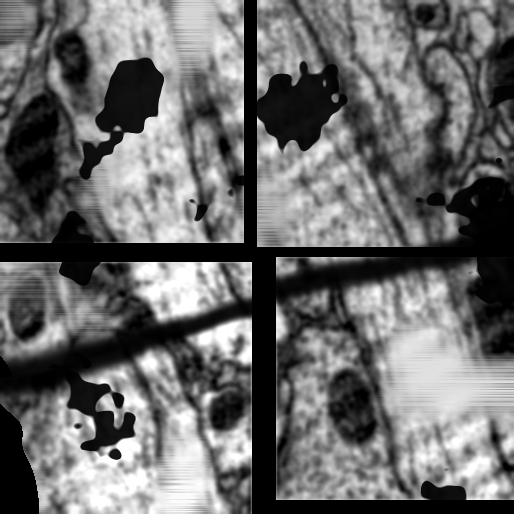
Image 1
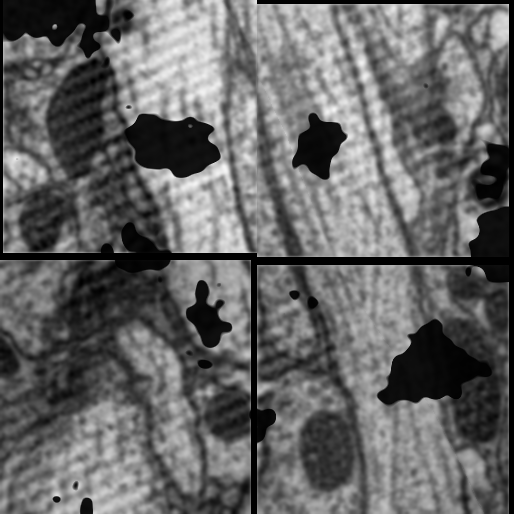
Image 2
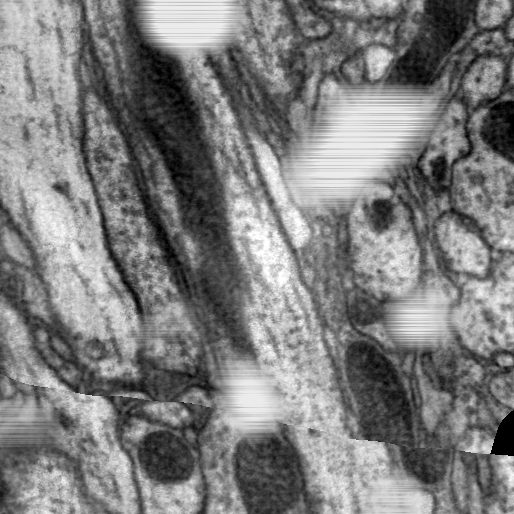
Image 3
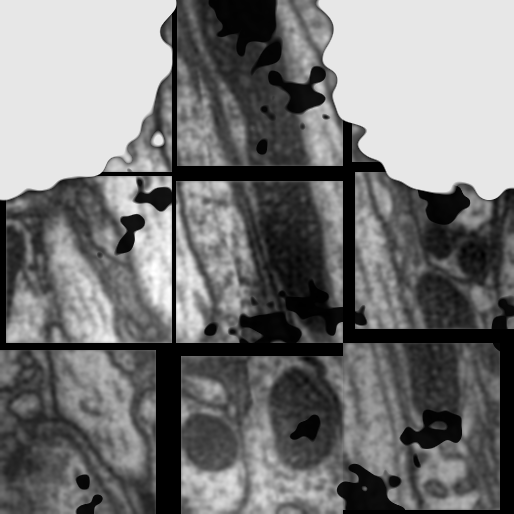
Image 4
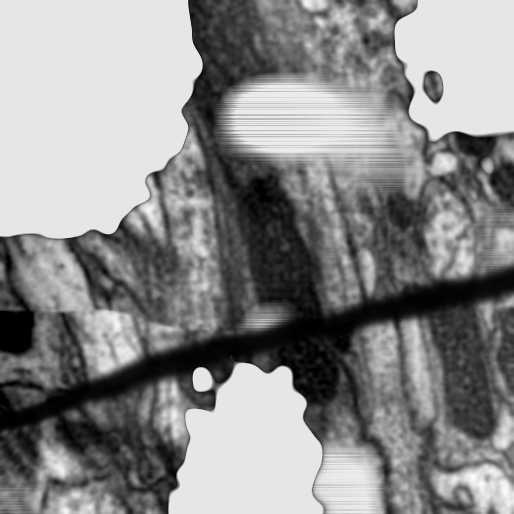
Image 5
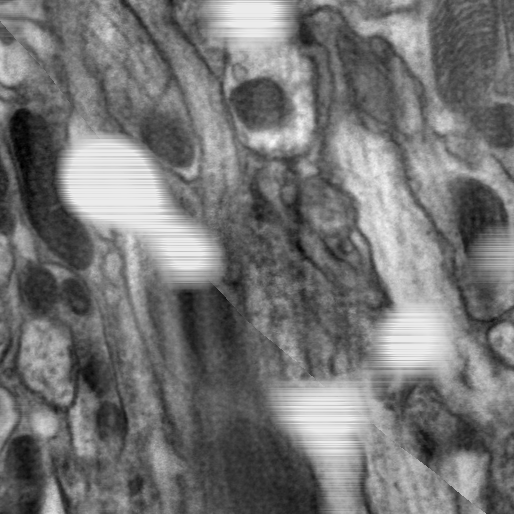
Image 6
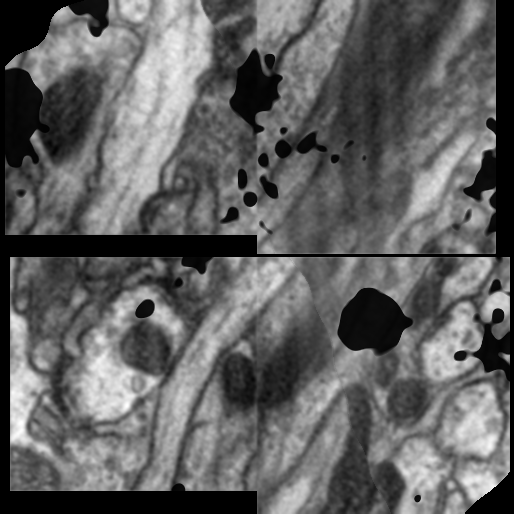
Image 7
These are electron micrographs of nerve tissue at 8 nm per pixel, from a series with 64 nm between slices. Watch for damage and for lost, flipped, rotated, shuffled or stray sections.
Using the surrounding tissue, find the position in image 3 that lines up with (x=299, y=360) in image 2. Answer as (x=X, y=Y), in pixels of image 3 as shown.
(x=190, y=378)

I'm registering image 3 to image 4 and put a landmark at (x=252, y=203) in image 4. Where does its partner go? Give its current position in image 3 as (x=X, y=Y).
(x=182, y=253)

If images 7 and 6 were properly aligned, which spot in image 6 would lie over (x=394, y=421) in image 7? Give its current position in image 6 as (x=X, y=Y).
(x=35, y=266)

